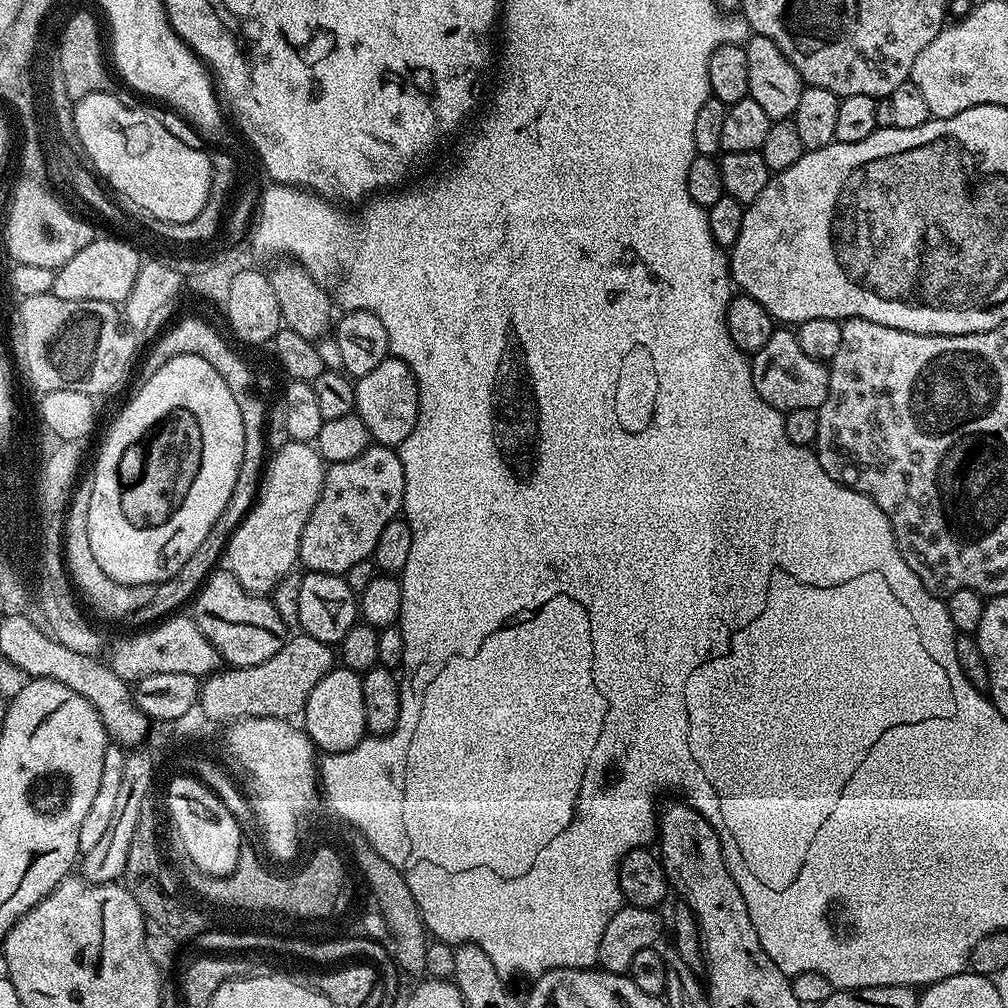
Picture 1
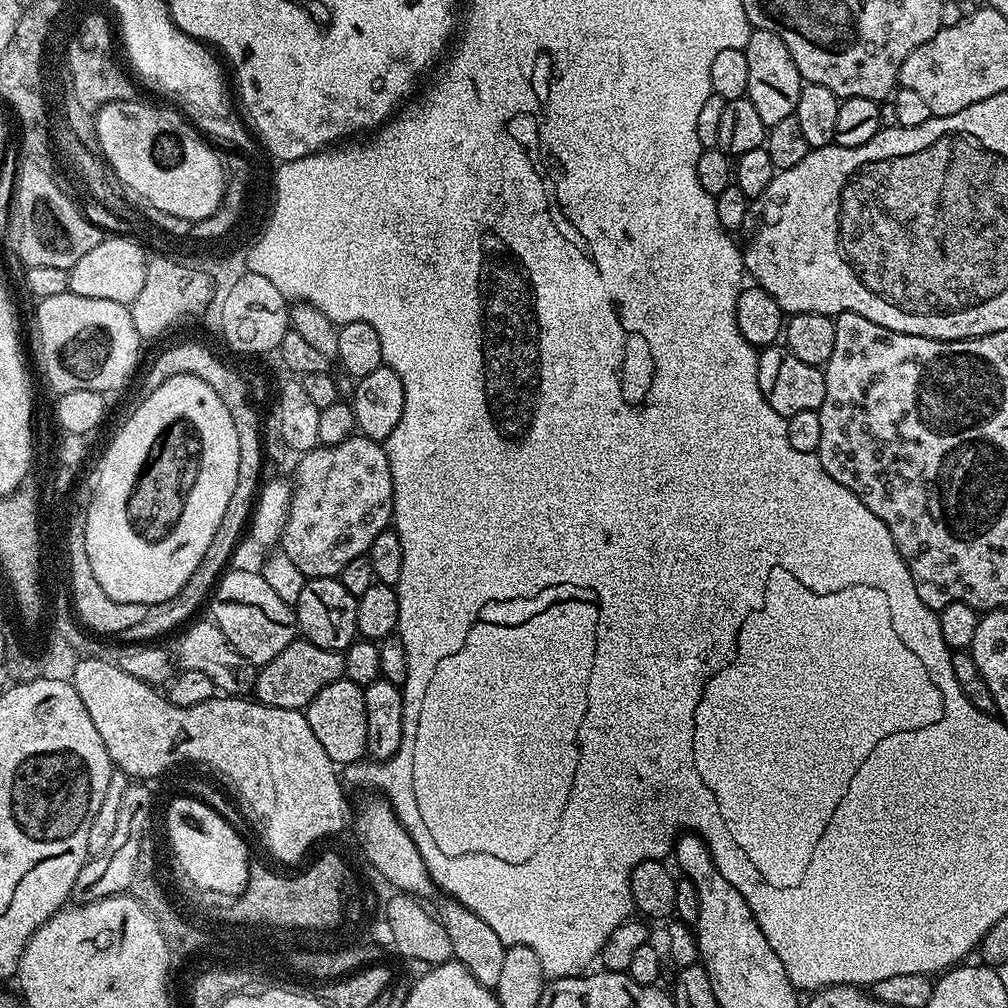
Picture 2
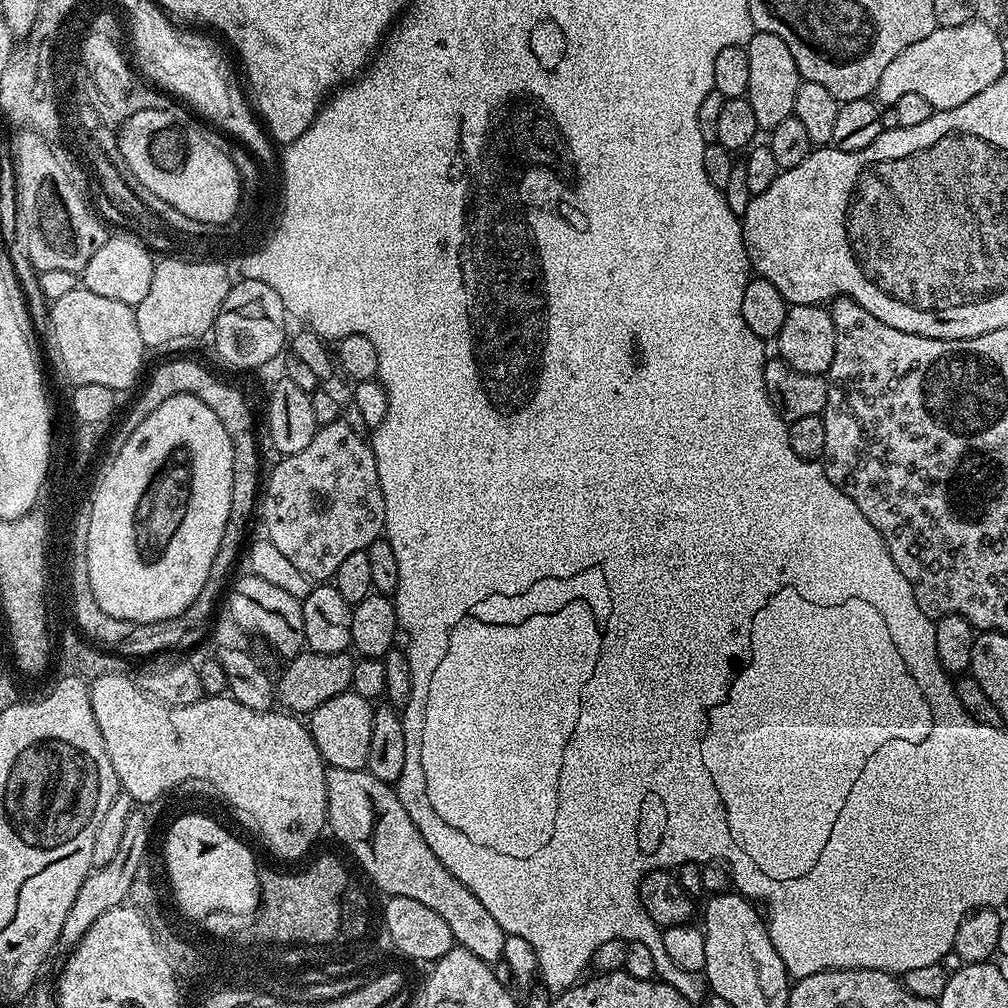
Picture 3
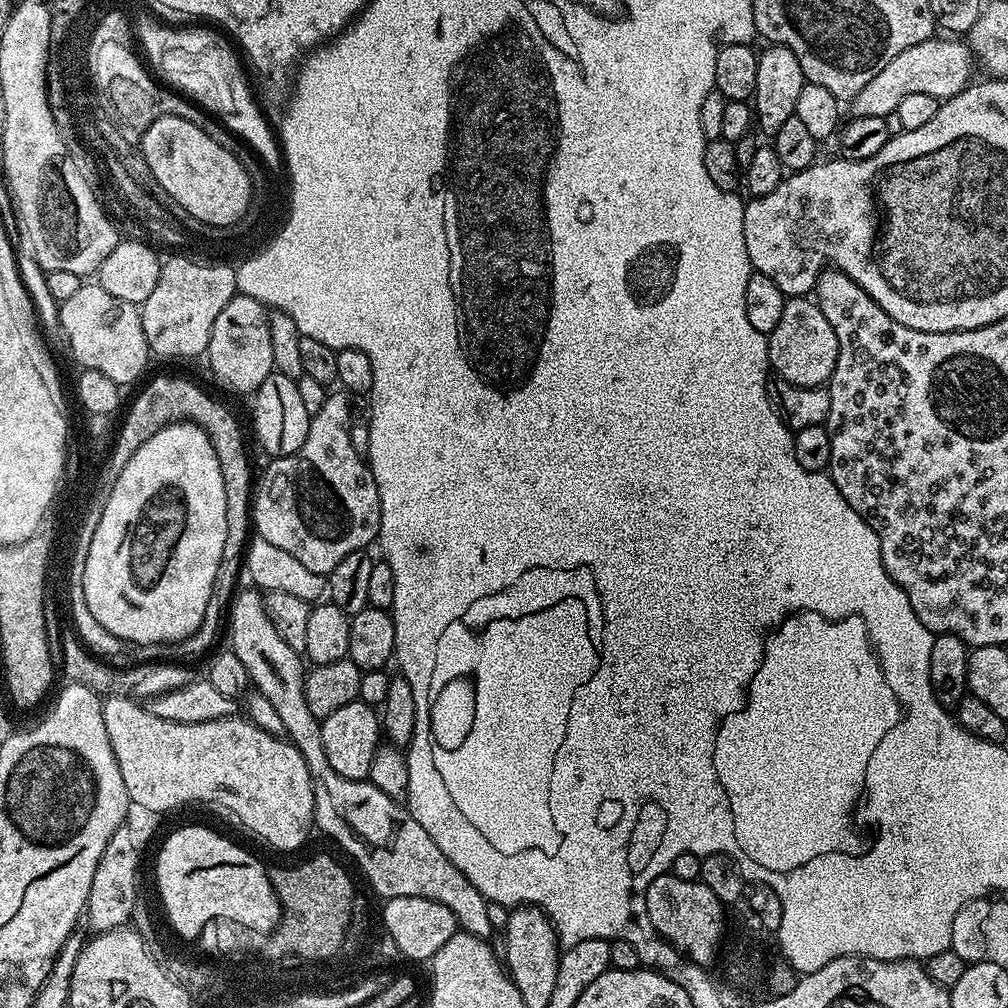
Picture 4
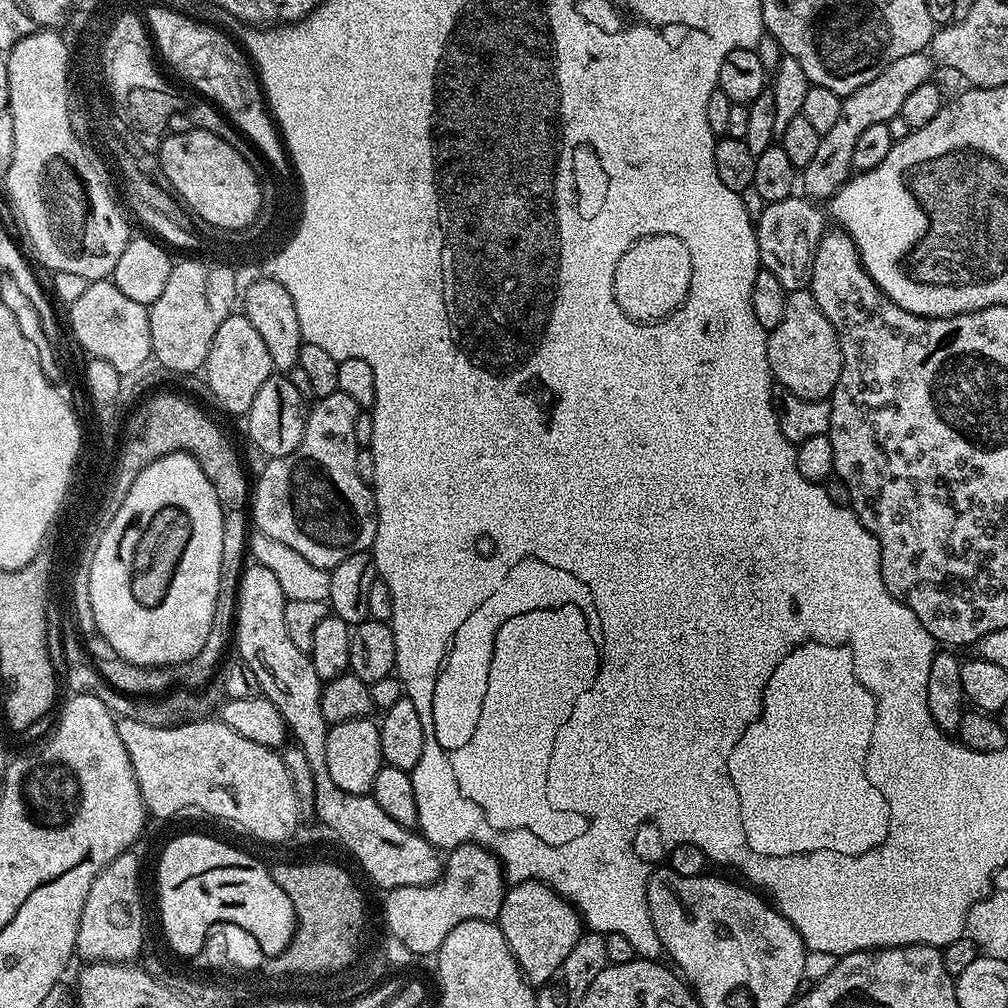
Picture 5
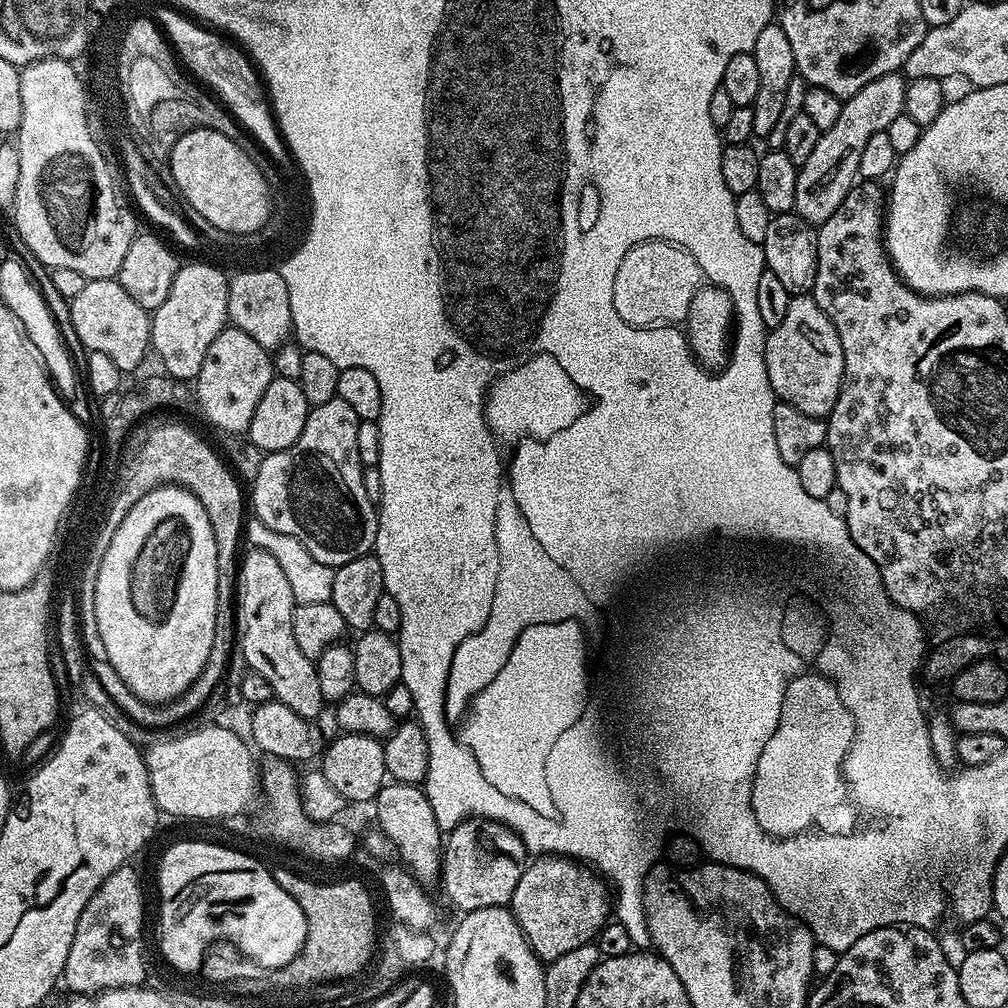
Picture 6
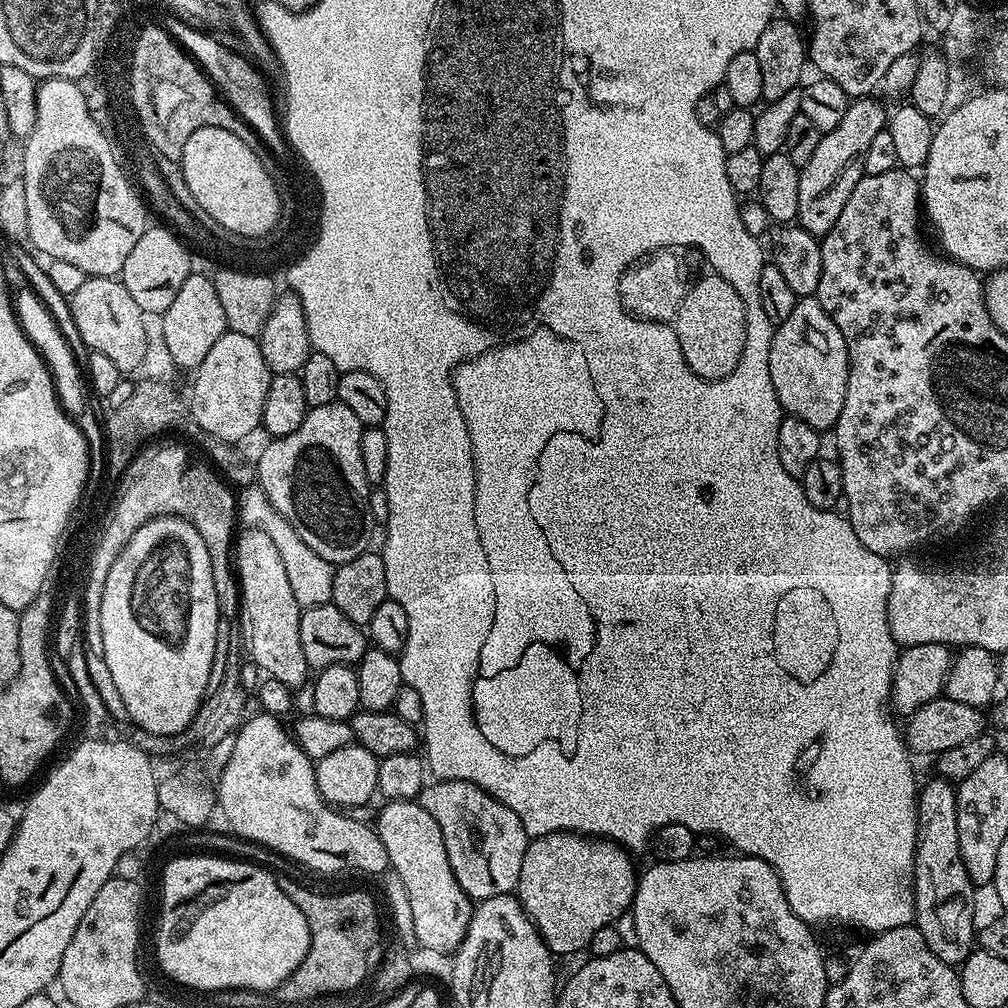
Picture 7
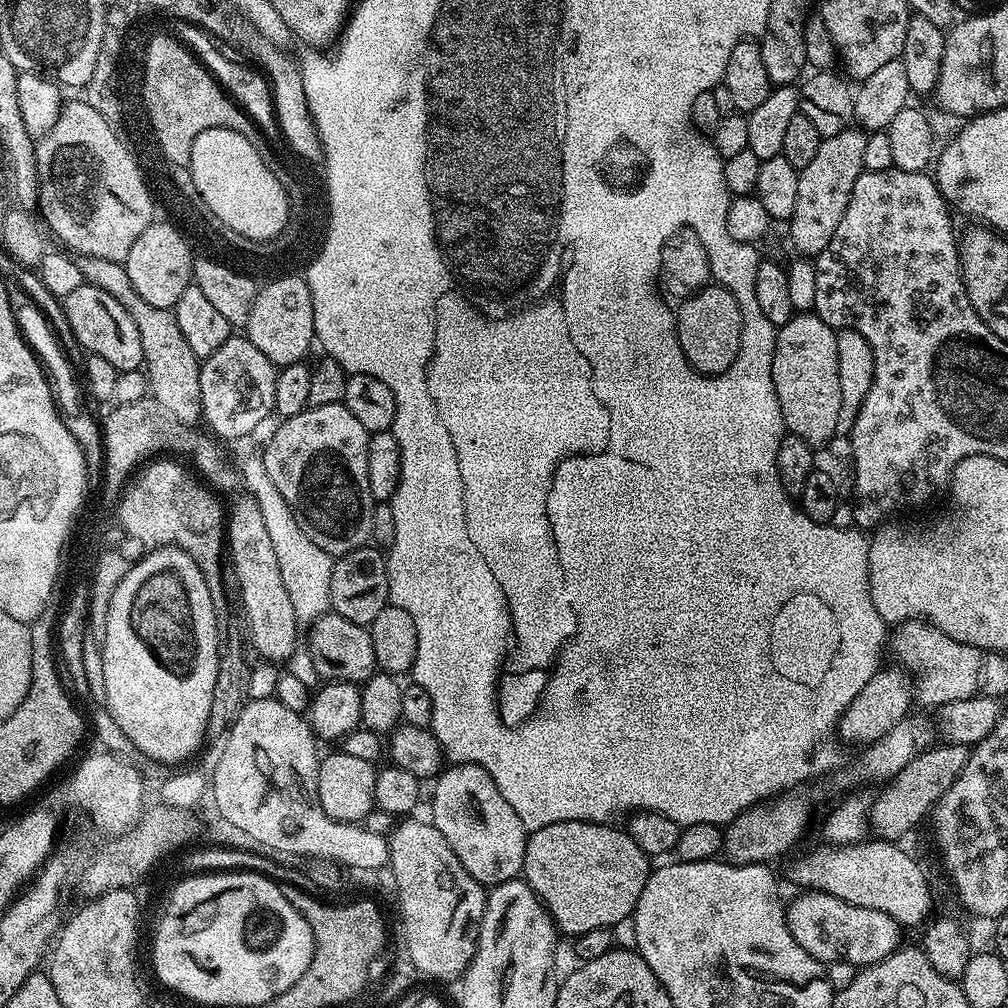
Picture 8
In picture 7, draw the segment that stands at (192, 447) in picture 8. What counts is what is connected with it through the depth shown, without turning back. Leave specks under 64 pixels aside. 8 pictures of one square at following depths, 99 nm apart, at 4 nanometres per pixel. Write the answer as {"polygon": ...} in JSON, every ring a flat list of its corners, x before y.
{"polygon":[[137,379,130,395,119,407,107,409,106,416,108,417,102,420,102,429,106,437,106,468,109,473,122,473,141,445,163,437,160,436,163,432,185,432,188,436,196,436,197,442,204,447,203,455,211,461,215,471,222,474,229,485,241,489,251,488,257,483,255,463,251,459,248,461,239,452,236,444,228,444,225,440,200,431,196,421,192,419,189,401,185,397,183,400,170,385,163,384,160,380]]}

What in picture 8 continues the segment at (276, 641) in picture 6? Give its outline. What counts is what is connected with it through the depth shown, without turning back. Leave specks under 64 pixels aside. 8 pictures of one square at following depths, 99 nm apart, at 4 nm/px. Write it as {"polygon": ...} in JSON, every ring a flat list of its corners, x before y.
{"polygon":[[240,495,235,497,236,506,226,516,226,552,228,556,232,555,232,572,236,575,240,600,244,603,244,620,248,623,246,636,250,644,252,639,261,661,286,662,297,651,298,621,294,605,290,602,290,594,286,594,282,570,278,570,278,558,274,555,262,510,258,510,258,502,254,502,252,496]]}

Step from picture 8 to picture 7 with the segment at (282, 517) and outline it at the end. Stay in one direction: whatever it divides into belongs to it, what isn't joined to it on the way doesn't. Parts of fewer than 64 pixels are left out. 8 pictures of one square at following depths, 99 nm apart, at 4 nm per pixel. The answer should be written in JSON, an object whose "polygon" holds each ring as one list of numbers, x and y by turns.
{"polygon":[[259,486,239,489,238,520,241,525,249,528,266,530,266,535,274,542,274,547,282,558,286,578,290,581,290,590,294,590,294,598,298,598,301,606,325,603,326,572,324,576,324,568,326,569,326,561,318,554,314,554,314,550,310,550,310,546,302,542,302,538,298,538,298,530,294,530,294,526,290,526,290,522,286,522,286,518,282,518,278,510,274,510,270,498,266,498,266,494]]}

